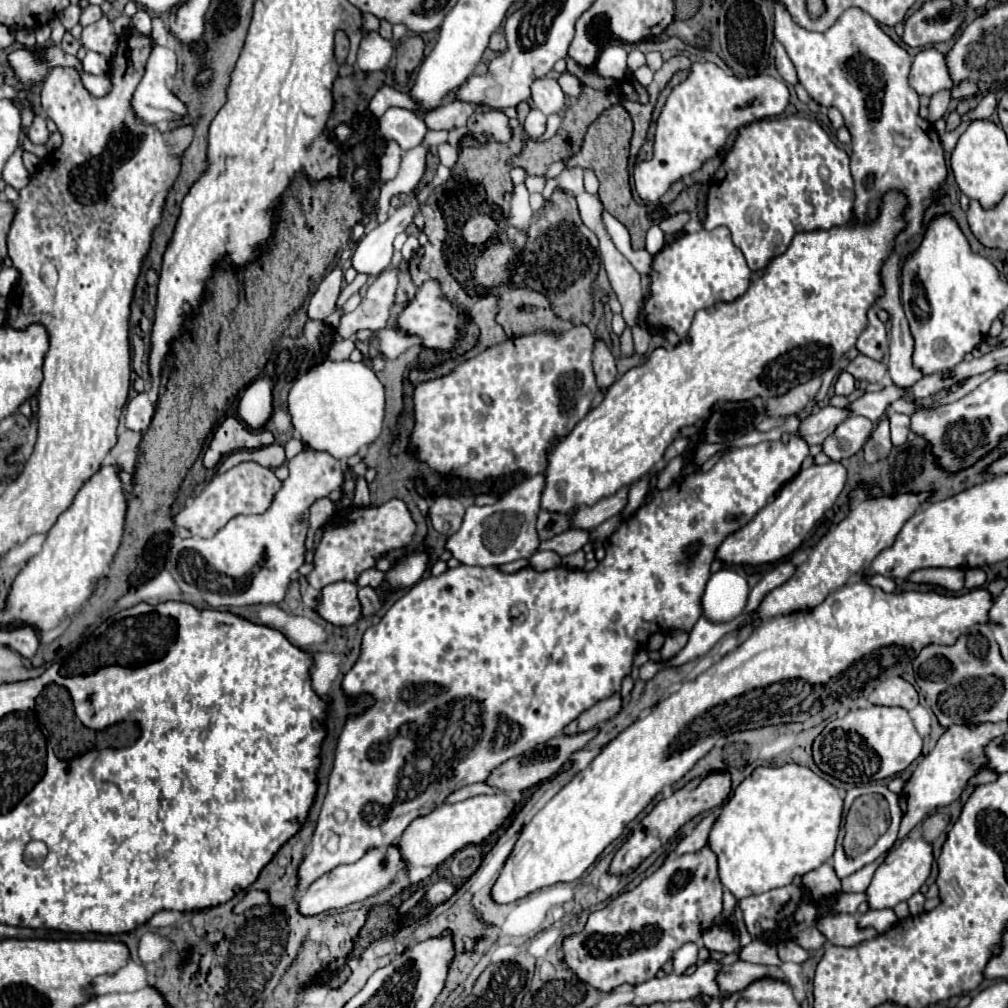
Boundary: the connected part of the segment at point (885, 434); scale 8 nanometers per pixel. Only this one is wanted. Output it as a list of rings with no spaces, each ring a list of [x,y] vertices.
[[[881,419],[877,429],[871,433],[867,443],[863,445],[865,461],[875,463],[879,459],[885,459],[891,453],[891,449],[893,449],[893,445],[891,445],[891,437],[889,437],[889,423],[887,423],[887,419]]]

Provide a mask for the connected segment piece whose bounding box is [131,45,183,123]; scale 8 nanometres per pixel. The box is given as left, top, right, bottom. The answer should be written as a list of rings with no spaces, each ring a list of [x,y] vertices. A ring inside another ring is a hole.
[[[155,45],[149,57],[149,67],[145,77],[141,79],[135,95],[133,95],[133,109],[139,119],[145,123],[159,123],[159,121],[173,121],[177,117],[175,111],[183,105],[165,85],[167,75],[175,73],[175,53],[171,47]]]

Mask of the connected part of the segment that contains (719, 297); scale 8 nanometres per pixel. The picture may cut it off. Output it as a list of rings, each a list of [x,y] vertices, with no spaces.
[[[727,227],[713,231],[701,229],[699,233],[683,235],[671,245],[663,247],[653,257],[649,295],[643,301],[639,313],[639,325],[647,329],[671,329],[681,339],[689,339],[689,327],[699,309],[707,309],[715,303],[731,303],[739,299],[751,283],[751,269],[739,247],[733,245]]]

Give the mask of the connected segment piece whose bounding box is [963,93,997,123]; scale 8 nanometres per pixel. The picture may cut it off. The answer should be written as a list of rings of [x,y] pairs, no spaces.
[[[987,93],[983,99],[981,99],[981,103],[970,111],[963,117],[963,121],[967,123],[969,119],[983,119],[983,117],[989,117],[993,111],[995,111],[995,107],[997,107],[997,99],[995,99],[995,95],[993,93]]]

